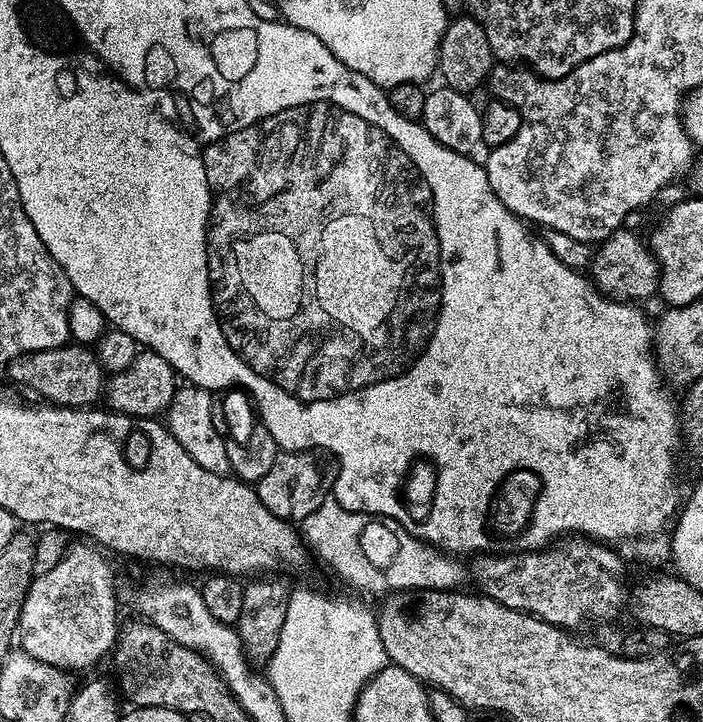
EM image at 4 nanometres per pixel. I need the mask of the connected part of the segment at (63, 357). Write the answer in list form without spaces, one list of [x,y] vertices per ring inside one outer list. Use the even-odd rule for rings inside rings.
[[[69,342],[60,348],[27,352],[6,365],[8,376],[16,384],[40,395],[41,401],[62,408],[88,408],[106,392],[106,369],[91,347]]]

